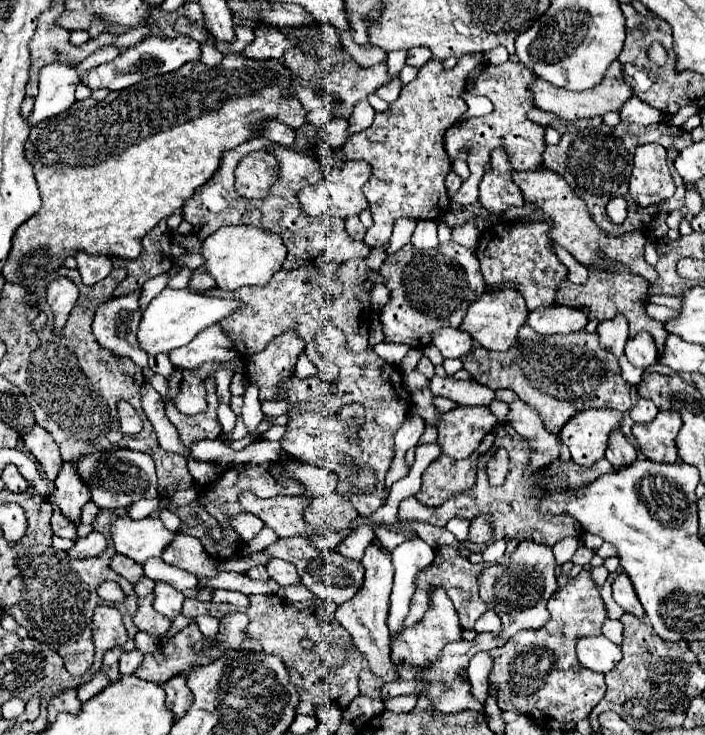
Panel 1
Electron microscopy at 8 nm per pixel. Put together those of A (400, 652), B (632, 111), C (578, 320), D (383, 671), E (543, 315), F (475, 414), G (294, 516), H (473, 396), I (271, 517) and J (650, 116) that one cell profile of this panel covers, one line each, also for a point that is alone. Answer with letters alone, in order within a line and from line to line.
A
B J
C E
D
F
G I
H

